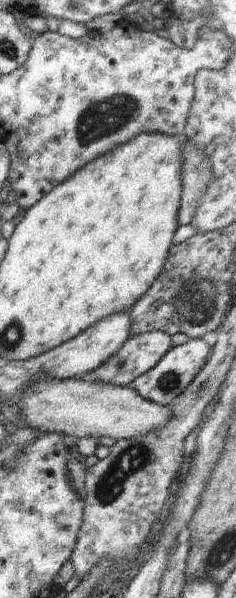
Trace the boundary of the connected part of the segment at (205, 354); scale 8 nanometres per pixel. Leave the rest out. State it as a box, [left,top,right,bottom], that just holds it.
[130,339,211,406]

